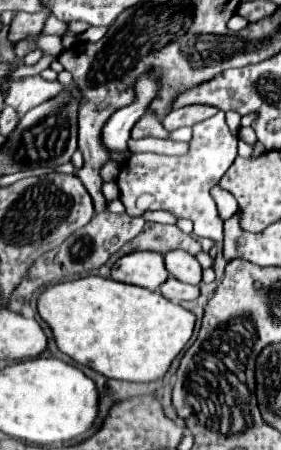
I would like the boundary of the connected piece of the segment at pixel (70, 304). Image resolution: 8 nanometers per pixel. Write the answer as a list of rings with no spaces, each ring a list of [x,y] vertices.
[[[95,275],[47,287],[39,297],[37,309],[39,315],[49,323],[59,351],[69,355],[77,363],[89,365],[105,377],[135,383],[161,379],[169,371],[175,357],[183,351],[195,329],[195,315],[181,305],[171,303],[161,293]]]

